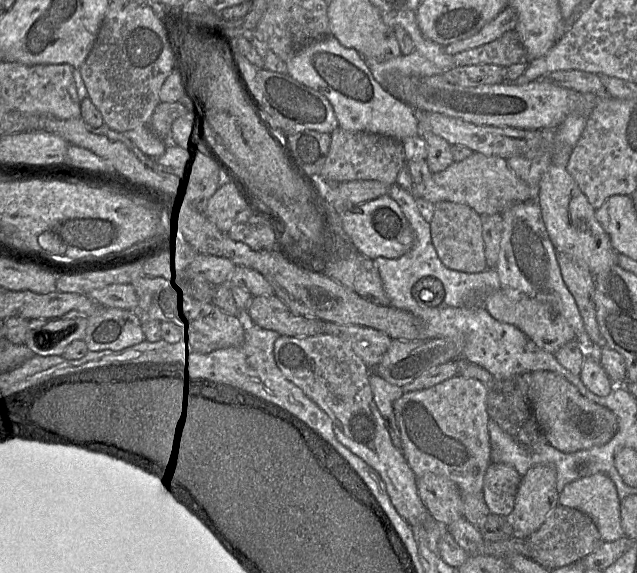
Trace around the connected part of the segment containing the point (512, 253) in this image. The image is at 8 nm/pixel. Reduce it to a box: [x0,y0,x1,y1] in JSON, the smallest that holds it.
[495,201,597,354]

